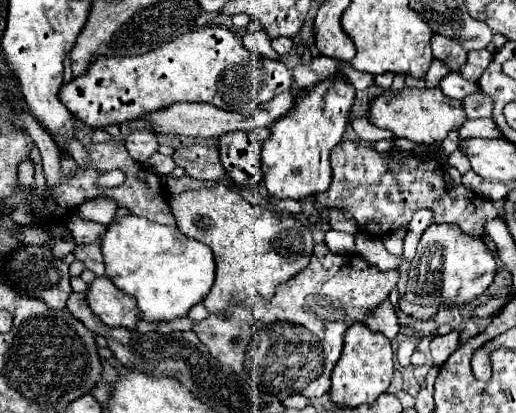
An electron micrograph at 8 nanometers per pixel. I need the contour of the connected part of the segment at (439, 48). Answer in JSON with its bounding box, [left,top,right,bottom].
[432,33,466,71]

